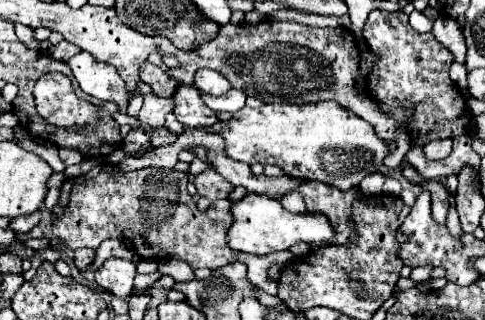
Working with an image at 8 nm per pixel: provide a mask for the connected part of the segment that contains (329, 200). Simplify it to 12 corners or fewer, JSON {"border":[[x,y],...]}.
{"border":[[302,180],[302,194],[310,212],[322,212],[338,234],[334,244],[354,244],[358,230],[350,206],[364,196],[358,188],[312,190]]}

